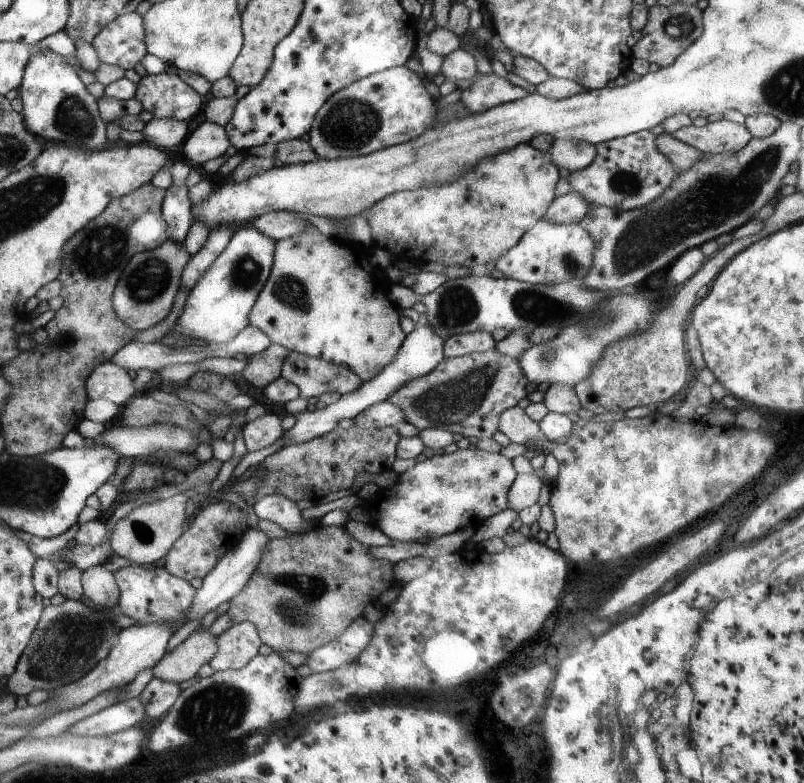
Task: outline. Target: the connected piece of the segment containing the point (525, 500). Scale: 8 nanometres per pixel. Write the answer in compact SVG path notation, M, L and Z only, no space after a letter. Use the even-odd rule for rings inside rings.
M533 473L516 474L509 485L506 496L506 508L516 513L537 502L542 480Z

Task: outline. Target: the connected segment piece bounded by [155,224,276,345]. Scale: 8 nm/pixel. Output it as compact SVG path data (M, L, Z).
M239 226L231 235L227 246L215 257L215 260L201 273L198 283L187 294L181 314L166 335L160 337L157 342L163 345L164 339L172 332L180 332L184 339L204 340L207 343L227 343L239 332L249 325L248 316L252 310L256 298L261 292L268 276L271 274L272 256L276 241L260 233L249 226Z

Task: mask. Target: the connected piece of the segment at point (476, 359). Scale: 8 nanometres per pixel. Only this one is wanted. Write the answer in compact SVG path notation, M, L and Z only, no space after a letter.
M494 348L485 352L471 353L460 357L444 357L429 372L406 380L389 396L387 402L401 409L404 421L421 429L443 429L467 438L489 439L498 430L499 414L514 407L527 395L527 380L521 372L518 358L498 353Z

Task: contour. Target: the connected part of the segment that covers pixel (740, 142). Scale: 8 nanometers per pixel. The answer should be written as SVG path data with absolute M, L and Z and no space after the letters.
M727 119L707 121L700 127L691 124L674 130L670 135L703 154L736 153L753 137L744 124Z

